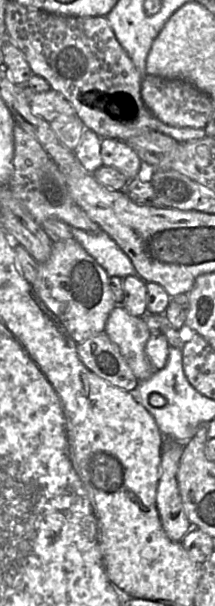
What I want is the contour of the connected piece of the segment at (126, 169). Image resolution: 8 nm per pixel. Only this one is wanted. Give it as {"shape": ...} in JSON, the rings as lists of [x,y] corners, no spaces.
{"shape":[[[101,139],[102,165],[114,167],[129,181],[137,178],[142,161],[126,143],[116,139]]]}

